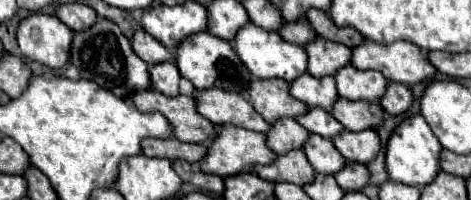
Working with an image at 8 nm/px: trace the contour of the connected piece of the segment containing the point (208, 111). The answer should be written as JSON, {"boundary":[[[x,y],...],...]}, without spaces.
{"boundary":[[[210,88],[210,90],[194,90],[192,98],[196,102],[198,112],[208,118],[212,124],[234,124],[246,130],[256,130],[266,134],[270,124],[256,114],[252,104],[244,100],[240,94]]]}

